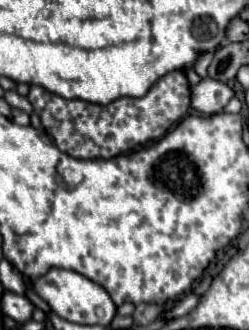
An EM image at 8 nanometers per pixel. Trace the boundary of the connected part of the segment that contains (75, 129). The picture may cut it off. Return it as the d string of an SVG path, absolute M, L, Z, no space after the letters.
M183 71L163 75L145 97L121 97L109 105L97 105L83 99L63 99L35 85L31 87L27 99L41 117L41 123L53 137L55 145L75 159L113 159L125 151L157 141L191 109L189 81Z

